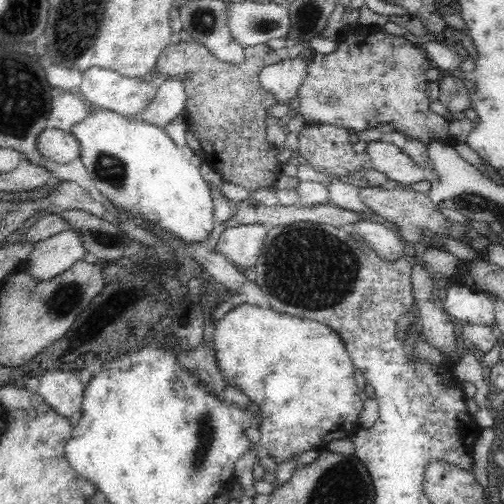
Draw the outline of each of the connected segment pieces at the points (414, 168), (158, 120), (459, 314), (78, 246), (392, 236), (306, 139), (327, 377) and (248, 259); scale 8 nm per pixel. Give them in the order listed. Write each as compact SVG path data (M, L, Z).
M372 141L367 147L368 156L374 169L385 174L389 180L400 184L412 184L428 180L439 181L439 174L431 165L420 166L404 154L395 144L384 141Z
M175 75L170 79L160 80L156 97L136 118L164 129L181 111L185 111L185 100L187 93L182 79Z
M454 283L446 288L446 296L443 309L458 325L490 326L497 330L493 301L486 293L480 292L474 286Z
M69 228L36 244L25 267L30 276L43 282L67 271L86 253L81 234Z
M356 220L347 229L365 240L384 260L394 260L404 254L404 241L396 231L384 225L368 220Z
M305 124L298 134L301 161L310 164L314 170L329 177L335 174L349 178L354 172L363 170L362 157L354 151L354 145L350 142L353 131L332 124Z
M242 303L232 308L215 324L213 341L214 347L216 347L216 352L218 352L216 358L218 358L218 368L220 368L220 372L230 380L230 384L240 384L240 390L242 390L254 404L258 404L260 410L262 410L262 422L264 422L264 426L262 426L262 436L259 436L260 439L256 444L259 456L264 457L263 452L268 450L266 454L274 456L276 462L284 462L284 460L292 458L292 456L298 454L298 452L312 450L312 448L320 449L322 442L324 442L324 446L326 447L332 440L349 438L357 432L358 427L354 422L356 422L358 414L362 412L363 407L363 402L360 399L359 393L360 388L356 385L355 368L349 357L348 351L346 350L346 346L340 339L340 335L334 331L333 328L330 328L328 325L322 324L321 322L305 319L300 316L280 314L274 309L270 310L270 308L263 308L255 304Z
M260 222L227 228L221 234L215 250L222 253L230 263L252 266L258 260L268 230Z

